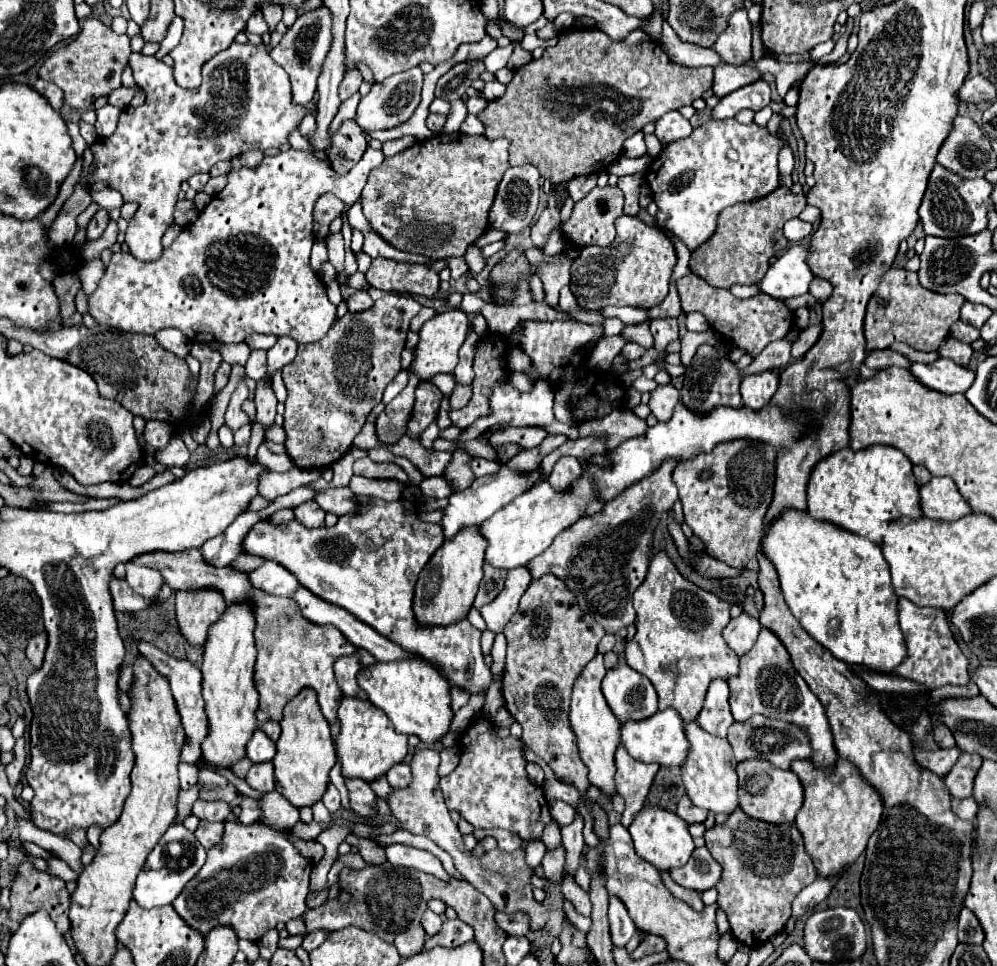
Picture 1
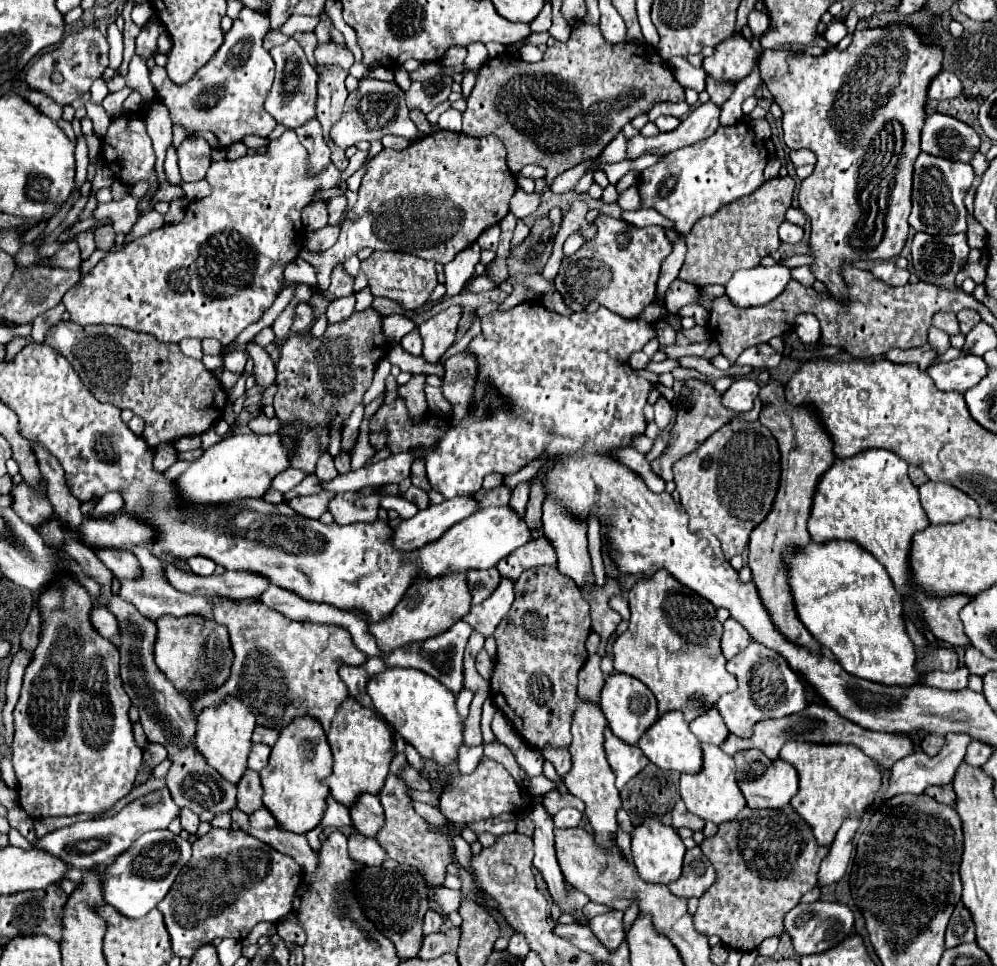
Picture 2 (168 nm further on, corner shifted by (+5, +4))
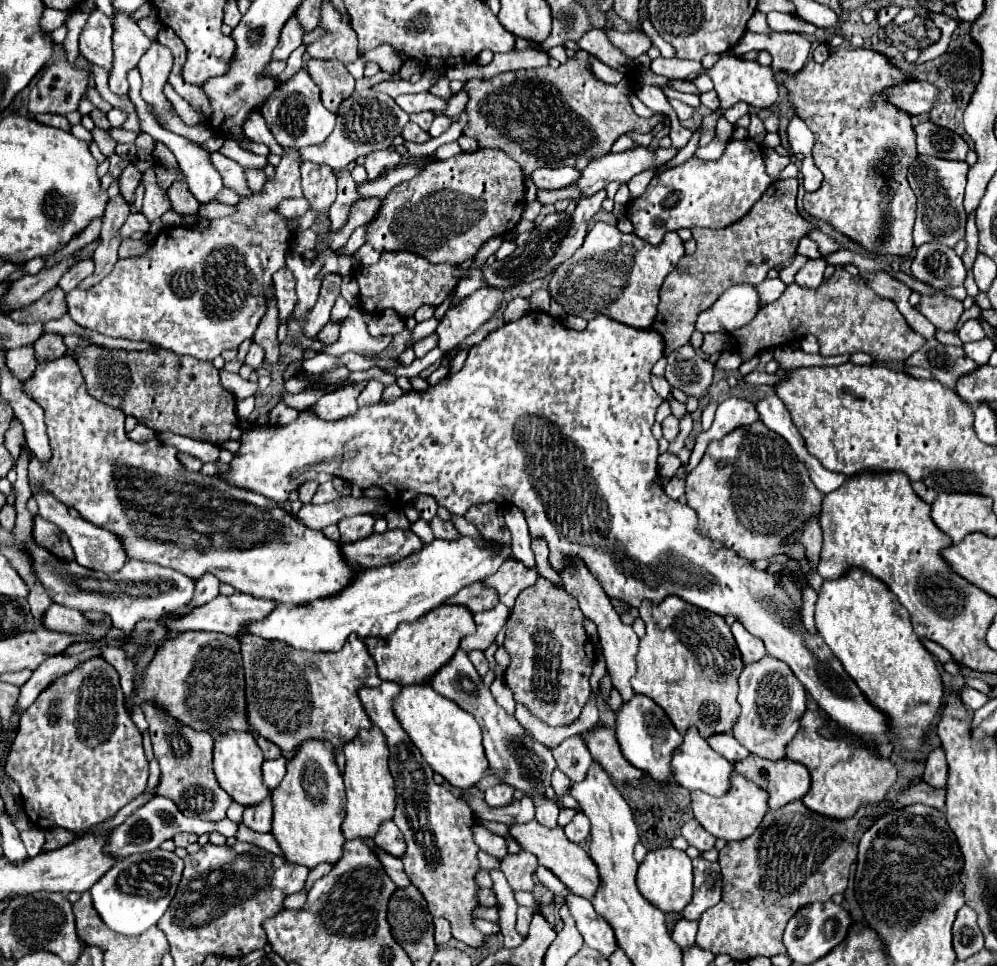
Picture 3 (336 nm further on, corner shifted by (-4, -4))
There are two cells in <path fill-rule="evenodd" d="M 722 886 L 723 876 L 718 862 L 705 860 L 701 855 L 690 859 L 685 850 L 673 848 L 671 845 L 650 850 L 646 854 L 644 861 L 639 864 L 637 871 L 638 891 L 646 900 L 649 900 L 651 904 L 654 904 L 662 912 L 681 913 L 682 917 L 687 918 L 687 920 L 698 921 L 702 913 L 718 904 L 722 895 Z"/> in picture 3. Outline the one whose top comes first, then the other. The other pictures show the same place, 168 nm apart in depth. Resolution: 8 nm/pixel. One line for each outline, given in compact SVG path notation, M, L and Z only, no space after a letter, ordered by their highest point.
M671 845L650 850L637 871L638 891L662 912L681 913L693 895L693 865L685 850Z
M701 855L692 859L692 865L693 895L681 914L687 920L698 921L702 913L720 902L723 876L718 862L705 860Z

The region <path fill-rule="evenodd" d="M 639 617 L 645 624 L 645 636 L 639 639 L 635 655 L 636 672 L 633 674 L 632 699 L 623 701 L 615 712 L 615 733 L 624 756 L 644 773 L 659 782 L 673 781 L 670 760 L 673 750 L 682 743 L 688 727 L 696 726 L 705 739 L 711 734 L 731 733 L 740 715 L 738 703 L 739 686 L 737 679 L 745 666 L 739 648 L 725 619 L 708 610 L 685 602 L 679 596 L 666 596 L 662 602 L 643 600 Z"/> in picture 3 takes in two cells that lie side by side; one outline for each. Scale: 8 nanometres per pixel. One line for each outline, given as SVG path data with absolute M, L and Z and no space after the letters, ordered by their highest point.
M673 595L666 596L659 603L643 600L639 613L640 619L645 624L645 636L639 639L639 648L635 655L637 669L630 680L634 693L651 697L666 712L679 734L684 735L691 726L696 726L705 739L711 734L731 733L741 712L737 700L739 694L737 679L745 666L731 626L722 616L698 608Z
M635 693L632 699L623 701L615 712L615 733L624 756L644 773L659 782L673 781L670 760L673 750L682 743L683 734L679 734L672 725L666 712L644 694Z

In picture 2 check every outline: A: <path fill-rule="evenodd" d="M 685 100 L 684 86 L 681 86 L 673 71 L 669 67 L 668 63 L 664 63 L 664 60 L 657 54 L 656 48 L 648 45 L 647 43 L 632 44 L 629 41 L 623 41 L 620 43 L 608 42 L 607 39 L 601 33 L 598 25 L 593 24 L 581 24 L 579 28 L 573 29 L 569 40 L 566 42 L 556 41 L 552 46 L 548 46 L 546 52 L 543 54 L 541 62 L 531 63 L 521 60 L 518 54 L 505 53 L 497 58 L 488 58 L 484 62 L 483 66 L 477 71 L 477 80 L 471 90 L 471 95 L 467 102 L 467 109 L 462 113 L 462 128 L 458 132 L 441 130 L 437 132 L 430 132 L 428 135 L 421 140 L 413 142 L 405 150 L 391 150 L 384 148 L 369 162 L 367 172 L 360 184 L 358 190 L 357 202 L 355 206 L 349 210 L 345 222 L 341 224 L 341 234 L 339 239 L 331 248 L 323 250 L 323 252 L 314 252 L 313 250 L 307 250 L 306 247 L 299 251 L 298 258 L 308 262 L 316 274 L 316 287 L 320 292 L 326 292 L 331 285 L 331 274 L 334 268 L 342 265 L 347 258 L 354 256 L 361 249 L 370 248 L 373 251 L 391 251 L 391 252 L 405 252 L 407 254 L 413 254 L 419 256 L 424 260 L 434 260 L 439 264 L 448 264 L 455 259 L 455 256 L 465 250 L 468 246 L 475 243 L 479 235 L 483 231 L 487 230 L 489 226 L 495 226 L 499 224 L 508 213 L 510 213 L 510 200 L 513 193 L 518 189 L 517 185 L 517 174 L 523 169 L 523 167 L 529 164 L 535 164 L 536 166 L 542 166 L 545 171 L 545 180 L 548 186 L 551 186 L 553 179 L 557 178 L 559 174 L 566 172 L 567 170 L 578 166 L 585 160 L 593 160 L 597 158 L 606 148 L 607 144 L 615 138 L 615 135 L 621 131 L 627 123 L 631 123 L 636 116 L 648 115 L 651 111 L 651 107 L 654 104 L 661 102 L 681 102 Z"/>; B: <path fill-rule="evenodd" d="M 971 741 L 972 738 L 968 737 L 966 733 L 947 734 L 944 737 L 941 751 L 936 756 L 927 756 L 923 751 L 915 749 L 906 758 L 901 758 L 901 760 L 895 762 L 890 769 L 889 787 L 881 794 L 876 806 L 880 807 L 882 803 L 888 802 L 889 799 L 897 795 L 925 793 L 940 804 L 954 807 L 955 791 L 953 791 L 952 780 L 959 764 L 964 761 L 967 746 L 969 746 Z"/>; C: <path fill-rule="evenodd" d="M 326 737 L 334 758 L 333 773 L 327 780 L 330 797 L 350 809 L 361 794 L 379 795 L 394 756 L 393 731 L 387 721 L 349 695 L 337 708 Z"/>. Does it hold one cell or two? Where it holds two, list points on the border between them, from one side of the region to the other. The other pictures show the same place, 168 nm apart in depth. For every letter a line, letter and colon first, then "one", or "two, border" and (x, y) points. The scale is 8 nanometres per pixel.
A: two, border (459, 131), (475, 137), (494, 135), (504, 146), (506, 166), (516, 174)
B: two, border (951, 783), (929, 785), (924, 792)
C: one

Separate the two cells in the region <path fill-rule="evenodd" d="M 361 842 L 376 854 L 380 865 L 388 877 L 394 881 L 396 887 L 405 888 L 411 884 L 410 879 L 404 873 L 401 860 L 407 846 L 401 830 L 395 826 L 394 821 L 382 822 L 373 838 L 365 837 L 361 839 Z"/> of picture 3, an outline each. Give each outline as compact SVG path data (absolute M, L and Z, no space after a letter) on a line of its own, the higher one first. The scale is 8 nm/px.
M392 820L382 822L373 839L374 843L376 843L381 850L392 854L392 857L401 858L407 847L401 830L395 826Z
M362 838L361 842L368 846L370 851L373 851L373 853L376 854L380 865L382 865L382 868L386 871L388 877L394 881L396 887L405 888L405 886L411 884L410 879L404 873L403 862L401 858L392 857L392 854L388 854L388 852L381 850L381 848L374 843L373 838Z

